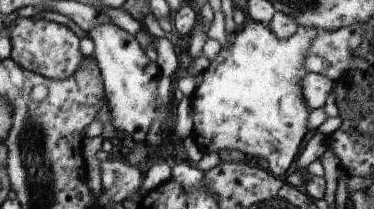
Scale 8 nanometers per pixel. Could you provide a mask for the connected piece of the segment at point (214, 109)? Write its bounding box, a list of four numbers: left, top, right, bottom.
[192,20,324,179]

